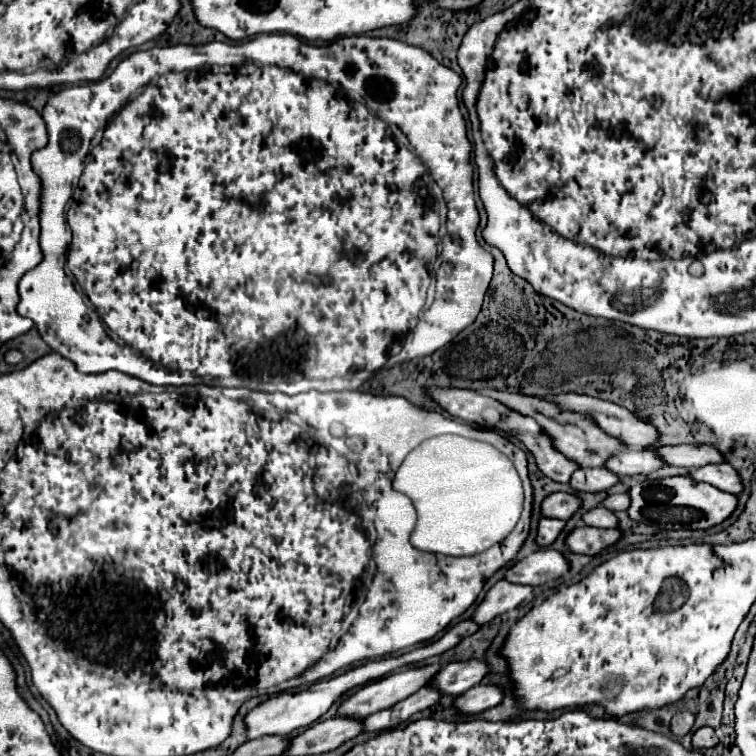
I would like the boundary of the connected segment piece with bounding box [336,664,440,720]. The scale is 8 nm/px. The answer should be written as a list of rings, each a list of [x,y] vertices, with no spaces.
[[[424,666],[424,668],[414,668],[414,670],[404,670],[398,674],[384,676],[376,682],[370,682],[350,694],[336,710],[336,718],[366,718],[374,712],[386,710],[394,706],[396,702],[408,698],[414,694],[418,688],[422,688],[432,674],[436,674],[440,666]]]

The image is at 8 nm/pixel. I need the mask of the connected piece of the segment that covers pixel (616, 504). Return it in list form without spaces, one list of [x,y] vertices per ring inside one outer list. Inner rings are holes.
[[[608,494],[602,500],[602,506],[616,512],[616,510],[628,510],[628,494]]]

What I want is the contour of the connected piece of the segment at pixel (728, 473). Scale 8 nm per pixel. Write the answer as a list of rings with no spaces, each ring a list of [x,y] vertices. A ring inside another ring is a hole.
[[[728,462],[706,464],[700,468],[688,468],[688,478],[692,478],[694,482],[712,484],[722,492],[730,492],[730,494],[742,492],[742,480],[740,480],[738,472]]]

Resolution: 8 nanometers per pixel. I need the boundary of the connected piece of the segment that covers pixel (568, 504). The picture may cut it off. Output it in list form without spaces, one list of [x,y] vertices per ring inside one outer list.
[[[554,492],[548,494],[542,500],[540,514],[548,518],[558,518],[558,520],[568,520],[576,510],[580,508],[580,498],[576,494],[564,494],[564,492]]]

